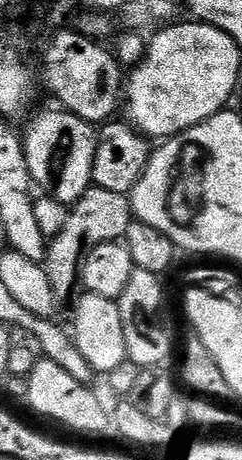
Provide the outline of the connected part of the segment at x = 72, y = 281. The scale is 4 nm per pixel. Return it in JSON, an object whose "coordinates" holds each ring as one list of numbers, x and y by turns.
{"coordinates":[[91,185,84,196,80,196,80,200,69,207,69,211,68,224,64,224,63,231,55,238,49,239,44,263,54,296,62,304,66,304,66,301,69,303,75,297,74,289,77,291,81,287,82,261,88,252,105,242,122,242,130,223,135,221,134,207,130,205,127,195,108,192,108,188,96,185]]}

